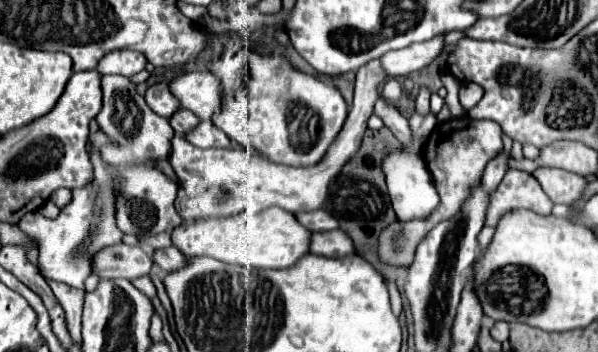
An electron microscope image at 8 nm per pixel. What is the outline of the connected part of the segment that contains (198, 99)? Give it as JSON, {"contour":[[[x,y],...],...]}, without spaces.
{"contour":[[[186,72],[170,82],[170,92],[200,120],[212,120],[222,106],[222,84],[212,72]]]}

